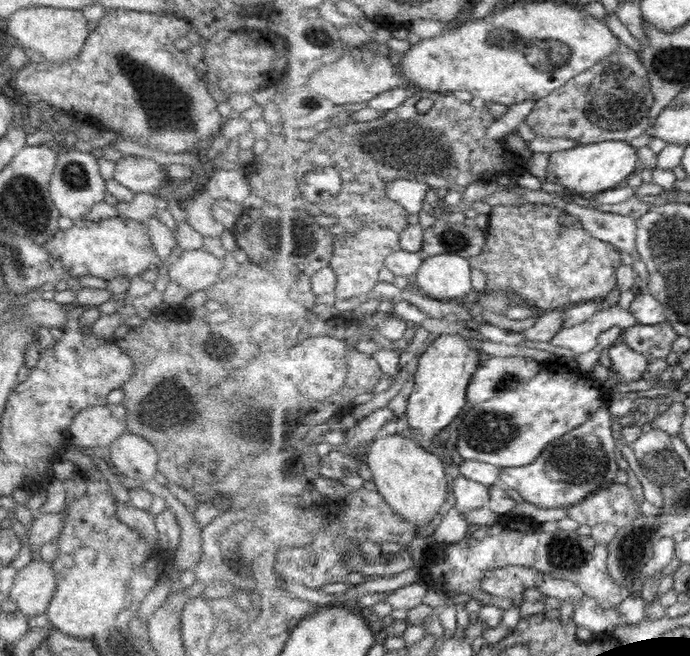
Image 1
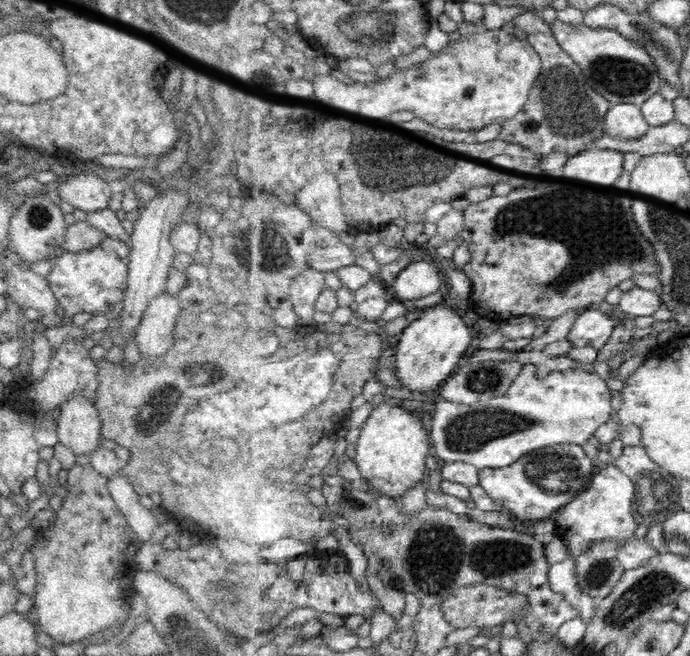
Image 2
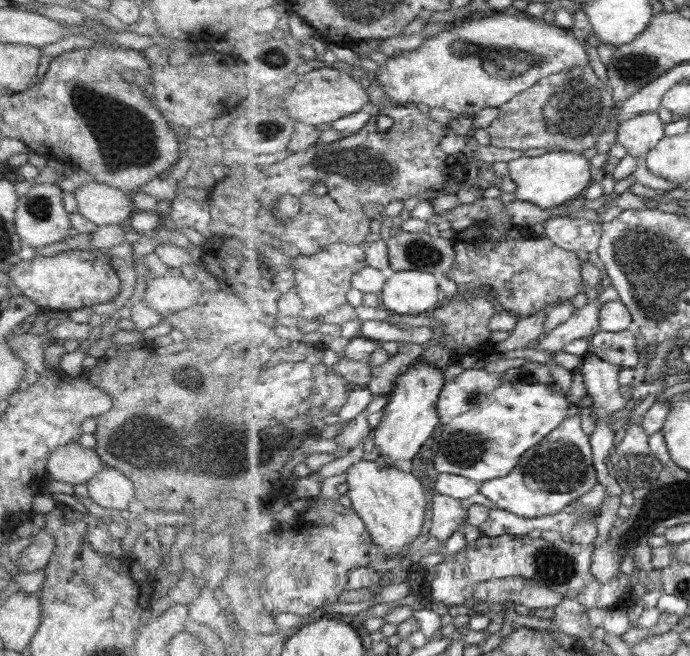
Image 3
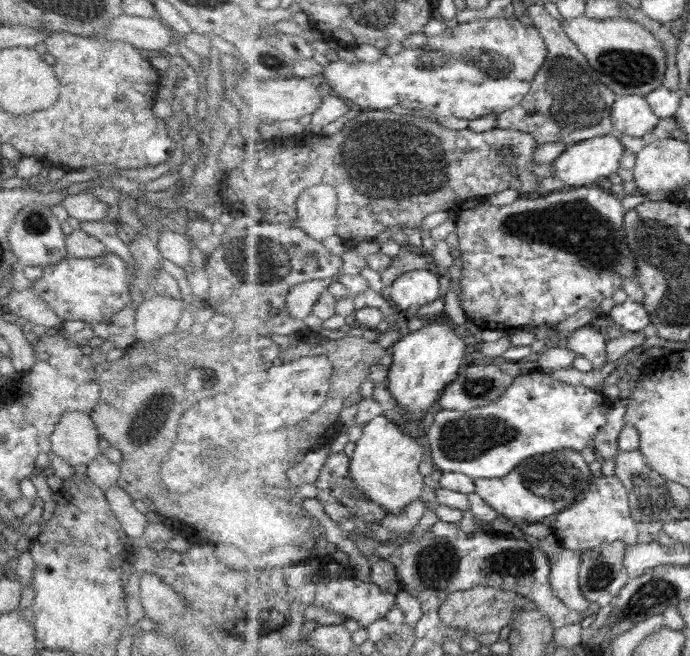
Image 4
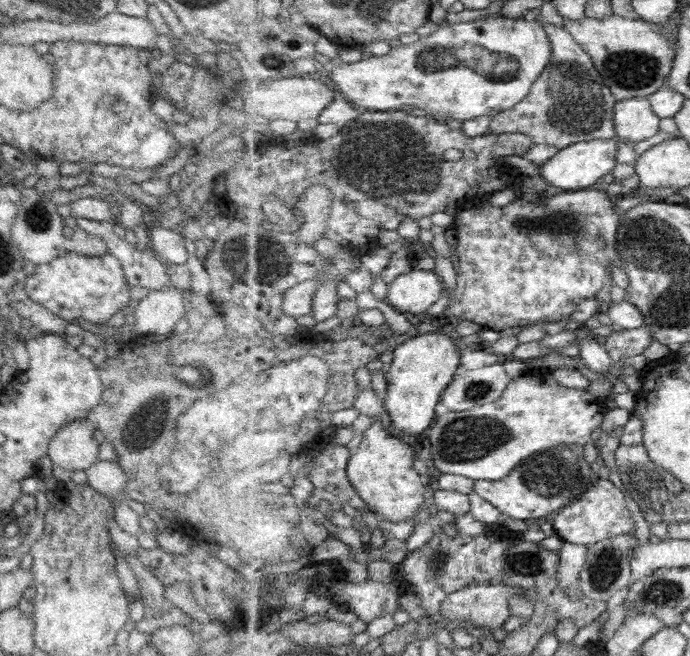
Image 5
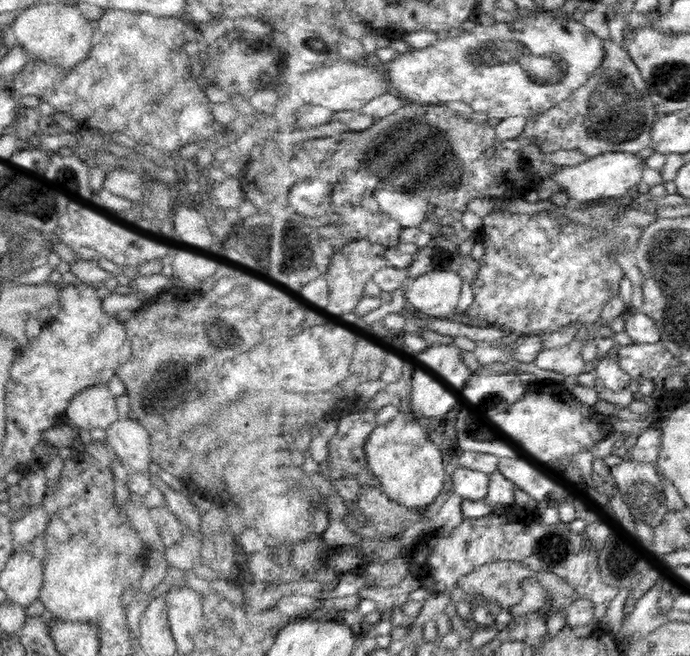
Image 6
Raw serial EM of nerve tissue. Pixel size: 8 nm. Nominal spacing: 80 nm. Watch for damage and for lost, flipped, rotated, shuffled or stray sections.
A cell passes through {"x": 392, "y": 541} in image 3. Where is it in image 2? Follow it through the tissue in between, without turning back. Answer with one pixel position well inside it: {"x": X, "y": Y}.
{"x": 392, "y": 451}

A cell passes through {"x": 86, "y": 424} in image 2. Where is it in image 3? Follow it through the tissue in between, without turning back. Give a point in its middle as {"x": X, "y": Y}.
{"x": 73, "y": 464}

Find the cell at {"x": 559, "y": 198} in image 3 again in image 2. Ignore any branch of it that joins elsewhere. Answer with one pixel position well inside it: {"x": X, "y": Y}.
{"x": 593, "y": 170}

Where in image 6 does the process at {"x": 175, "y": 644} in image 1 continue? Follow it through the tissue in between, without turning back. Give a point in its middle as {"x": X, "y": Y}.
{"x": 155, "y": 640}

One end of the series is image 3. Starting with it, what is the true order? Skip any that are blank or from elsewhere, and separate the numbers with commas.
3, 1, 6, 5, 4, 2

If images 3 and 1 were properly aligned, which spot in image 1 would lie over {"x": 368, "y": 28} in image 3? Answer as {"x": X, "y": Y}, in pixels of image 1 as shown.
{"x": 413, "y": 10}

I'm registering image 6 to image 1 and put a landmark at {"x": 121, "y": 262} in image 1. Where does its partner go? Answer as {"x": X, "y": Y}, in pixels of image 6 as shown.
{"x": 127, "y": 243}

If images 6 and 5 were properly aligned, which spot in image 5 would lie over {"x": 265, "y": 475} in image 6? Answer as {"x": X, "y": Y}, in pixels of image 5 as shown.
{"x": 249, "y": 506}

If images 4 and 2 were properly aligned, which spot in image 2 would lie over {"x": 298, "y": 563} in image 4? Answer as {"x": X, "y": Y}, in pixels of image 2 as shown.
{"x": 300, "y": 558}

